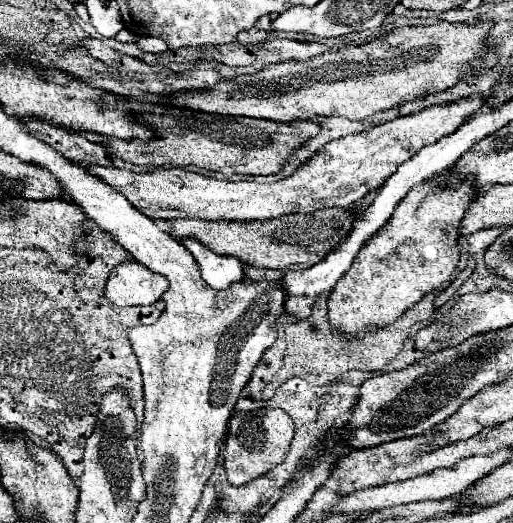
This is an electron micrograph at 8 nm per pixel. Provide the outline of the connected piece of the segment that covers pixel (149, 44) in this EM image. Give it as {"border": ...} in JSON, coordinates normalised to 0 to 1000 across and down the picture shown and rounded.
{"border":[[[269,69],[265,84],[269,84],[273,96],[281,96],[281,99],[296,99],[296,103],[308,103],[308,99],[324,99],[324,96],[327,96],[324,80],[312,76],[312,73],[288,73],[288,69],[281,73],[281,69]]]}

